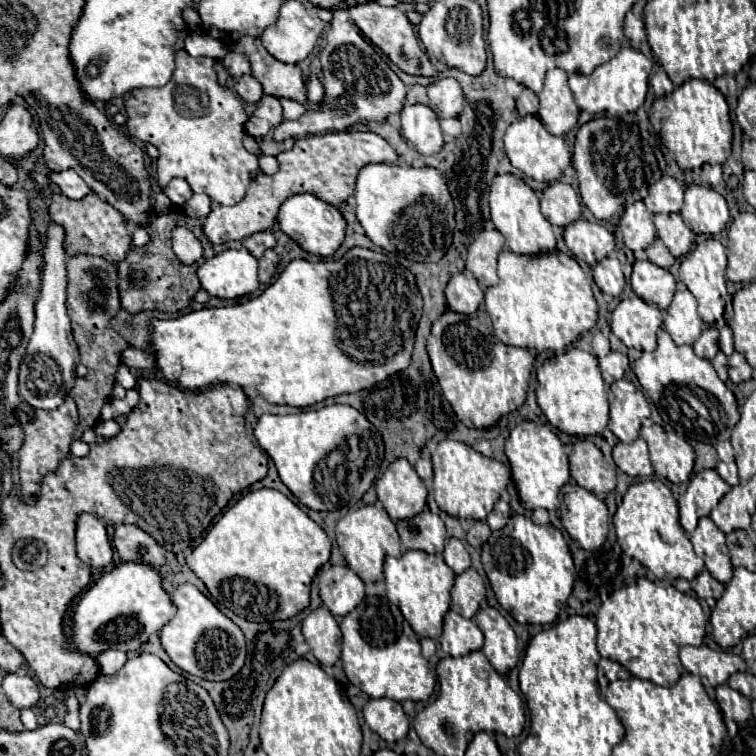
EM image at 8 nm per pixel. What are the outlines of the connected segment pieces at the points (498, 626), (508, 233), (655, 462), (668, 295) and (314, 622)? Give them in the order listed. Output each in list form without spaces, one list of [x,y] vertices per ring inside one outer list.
[[[482,604],[480,612],[474,616],[474,622],[484,634],[484,648],[482,652],[488,656],[490,664],[496,672],[506,674],[518,664],[518,650],[516,650],[516,634],[506,618],[492,606]]]
[[[498,174],[490,184],[490,218],[494,226],[504,234],[506,244],[516,254],[542,254],[556,248],[556,234],[552,224],[542,216],[536,192],[520,178],[512,174]]]
[[[644,420],[640,436],[646,440],[654,472],[674,484],[690,480],[694,468],[694,448],[684,436],[666,431],[652,420]]]
[[[636,260],[632,268],[632,290],[642,300],[656,304],[660,310],[666,310],[676,292],[674,276],[668,270],[652,264],[650,260]]]
[[[320,606],[306,616],[302,634],[320,664],[332,666],[340,658],[342,634],[336,618],[328,612],[328,608]]]

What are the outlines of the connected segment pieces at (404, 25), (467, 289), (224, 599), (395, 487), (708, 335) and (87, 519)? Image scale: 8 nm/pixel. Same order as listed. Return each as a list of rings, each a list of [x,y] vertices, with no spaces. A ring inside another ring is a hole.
[[[366,2],[366,4],[352,6],[350,18],[362,30],[362,34],[370,38],[372,44],[376,44],[392,60],[392,64],[396,64],[402,72],[412,74],[412,76],[436,76],[438,74],[438,70],[430,64],[422,48],[422,42],[414,34],[414,26],[406,18],[406,14],[400,12],[398,8],[384,8],[384,6],[378,6],[376,2]]]
[[[460,272],[450,278],[446,286],[448,308],[460,314],[474,314],[484,302],[484,292],[470,272]]]
[[[262,488],[248,492],[234,506],[230,506],[210,528],[204,540],[186,556],[186,564],[206,584],[210,596],[236,616],[250,622],[272,622],[292,618],[308,608],[312,580],[318,568],[328,562],[330,548],[332,544],[326,532],[310,520],[298,504],[278,490]]]
[[[406,458],[394,460],[376,482],[376,494],[392,520],[416,516],[426,506],[426,486]]]
[[[706,328],[702,332],[702,336],[694,342],[694,352],[700,358],[712,360],[712,356],[716,356],[716,352],[718,352],[718,330],[716,328]]]
[[[82,512],[76,520],[76,548],[78,558],[92,568],[108,566],[114,556],[114,550],[108,542],[106,526],[100,518],[88,512]]]

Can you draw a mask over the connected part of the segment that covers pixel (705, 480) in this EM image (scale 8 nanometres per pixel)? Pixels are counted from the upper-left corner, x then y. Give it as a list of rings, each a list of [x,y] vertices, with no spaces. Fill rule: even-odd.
[[[700,470],[688,484],[688,490],[680,496],[680,524],[692,534],[702,516],[710,516],[712,508],[730,490],[730,486],[718,476],[716,470]]]

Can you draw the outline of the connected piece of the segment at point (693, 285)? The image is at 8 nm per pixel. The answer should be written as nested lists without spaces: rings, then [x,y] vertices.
[[[714,238],[700,242],[692,252],[688,252],[682,258],[682,264],[680,264],[680,280],[696,296],[700,318],[706,324],[716,326],[716,328],[729,323],[734,315],[732,296],[727,292],[725,272],[726,248],[720,240],[714,240]]]

